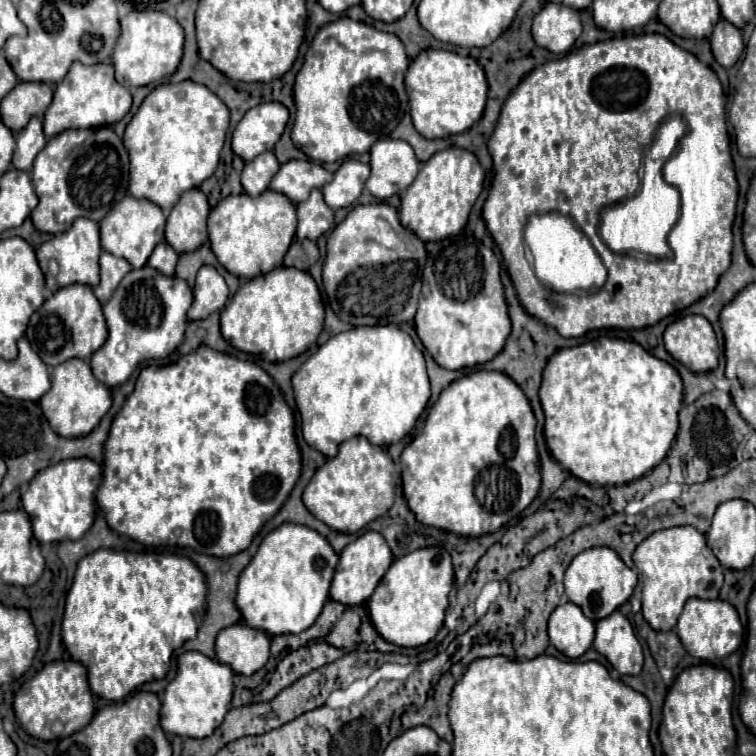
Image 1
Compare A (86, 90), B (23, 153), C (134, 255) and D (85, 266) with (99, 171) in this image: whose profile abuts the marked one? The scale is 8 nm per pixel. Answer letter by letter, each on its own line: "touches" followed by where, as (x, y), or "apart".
A: touches (80, 128)
B: touches (37, 155)
C: touches (113, 206)
D: touches (73, 222)

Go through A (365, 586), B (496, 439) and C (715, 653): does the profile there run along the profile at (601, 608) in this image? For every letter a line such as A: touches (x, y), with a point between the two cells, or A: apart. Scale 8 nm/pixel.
A: apart
B: apart
C: apart

